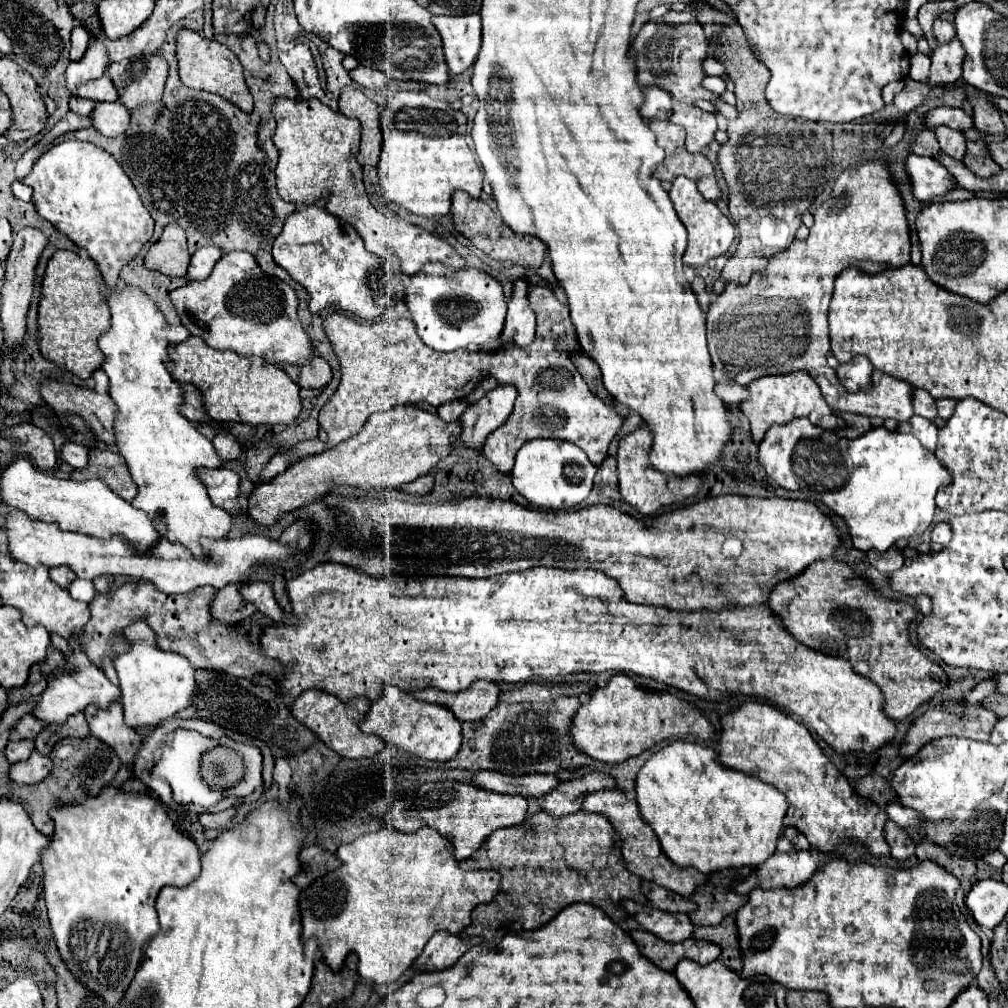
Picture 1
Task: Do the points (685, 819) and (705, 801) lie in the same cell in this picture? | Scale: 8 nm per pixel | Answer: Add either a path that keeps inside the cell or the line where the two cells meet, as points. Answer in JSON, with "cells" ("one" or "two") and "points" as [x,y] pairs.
{"cells":"one","points":[[685,818]]}

